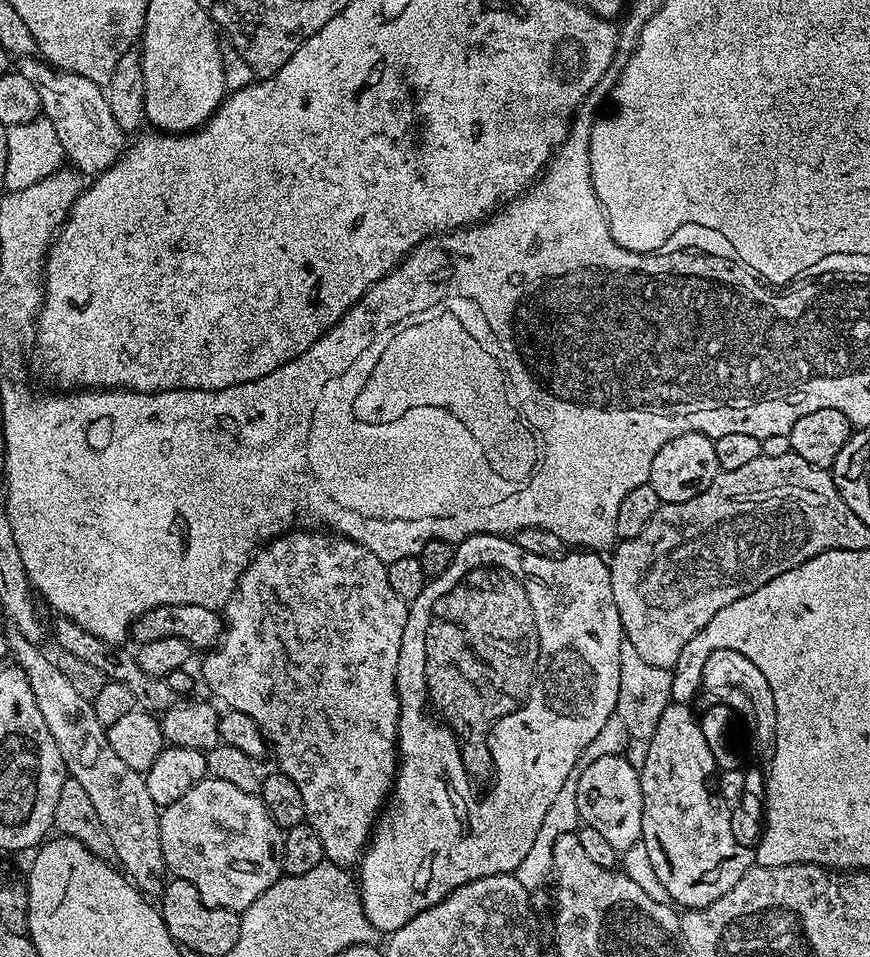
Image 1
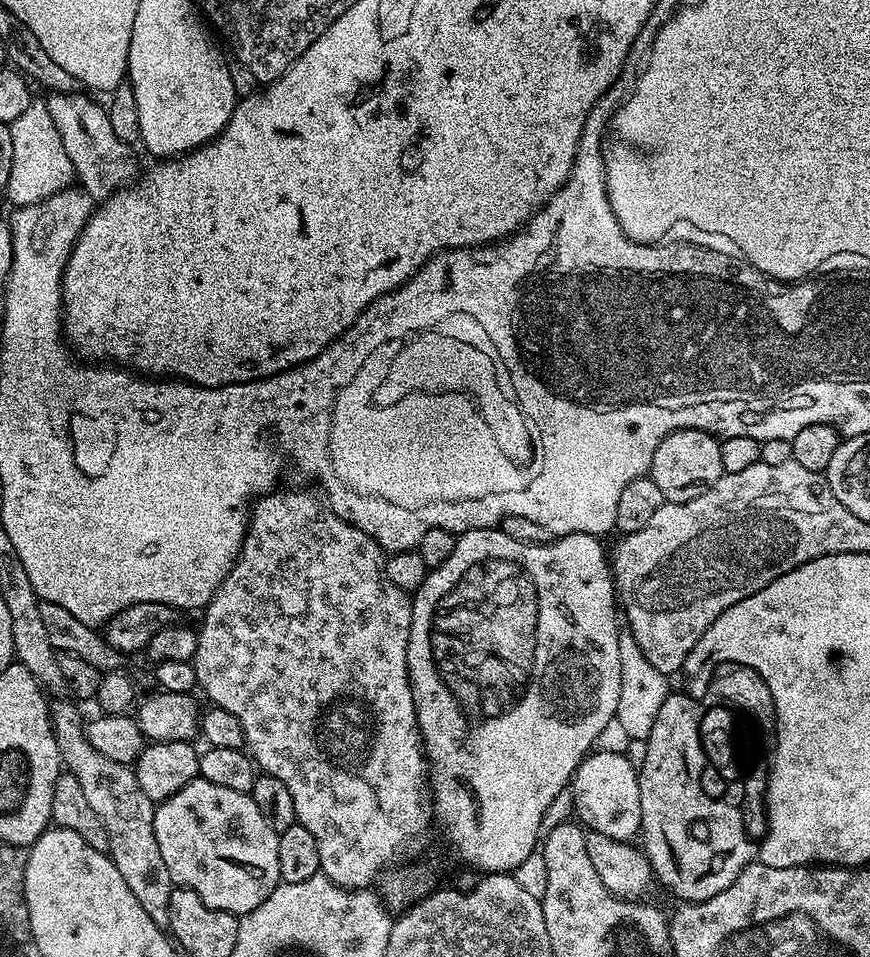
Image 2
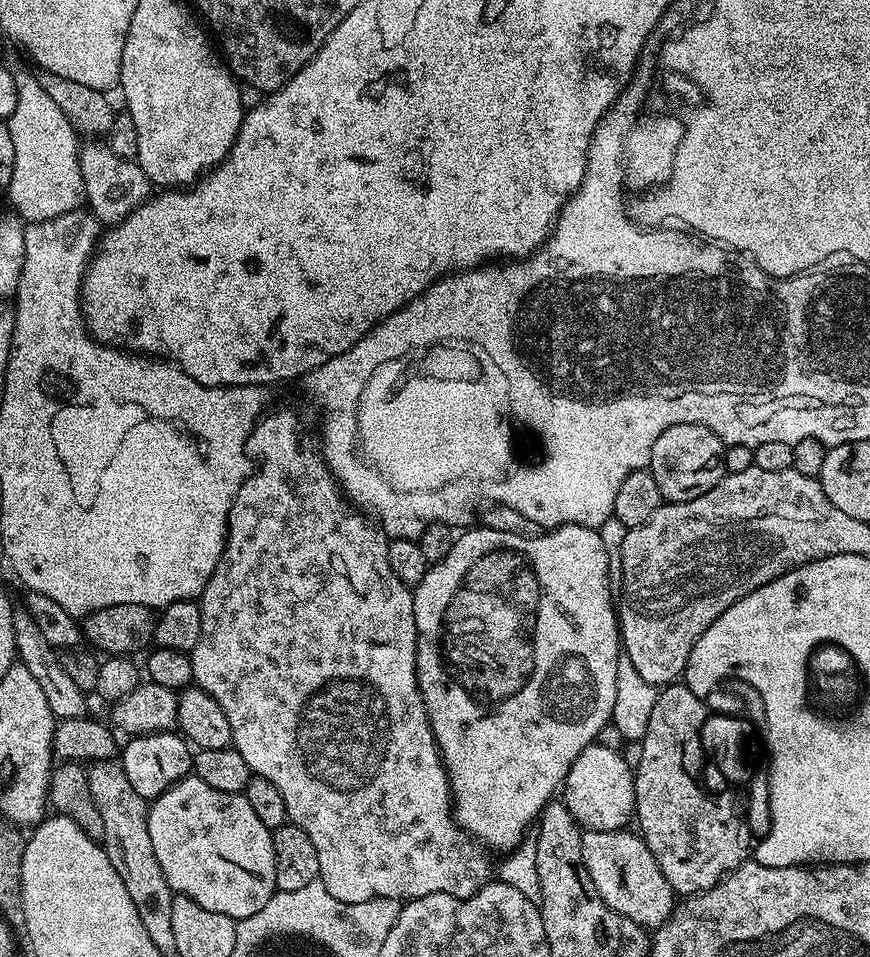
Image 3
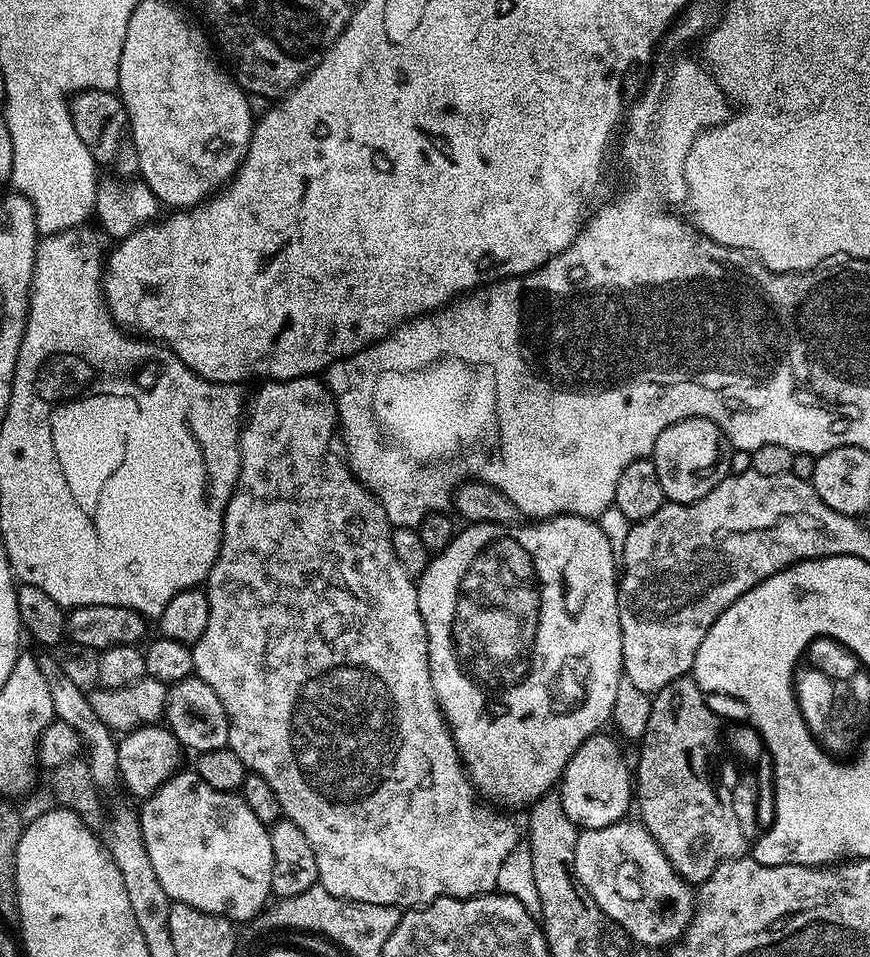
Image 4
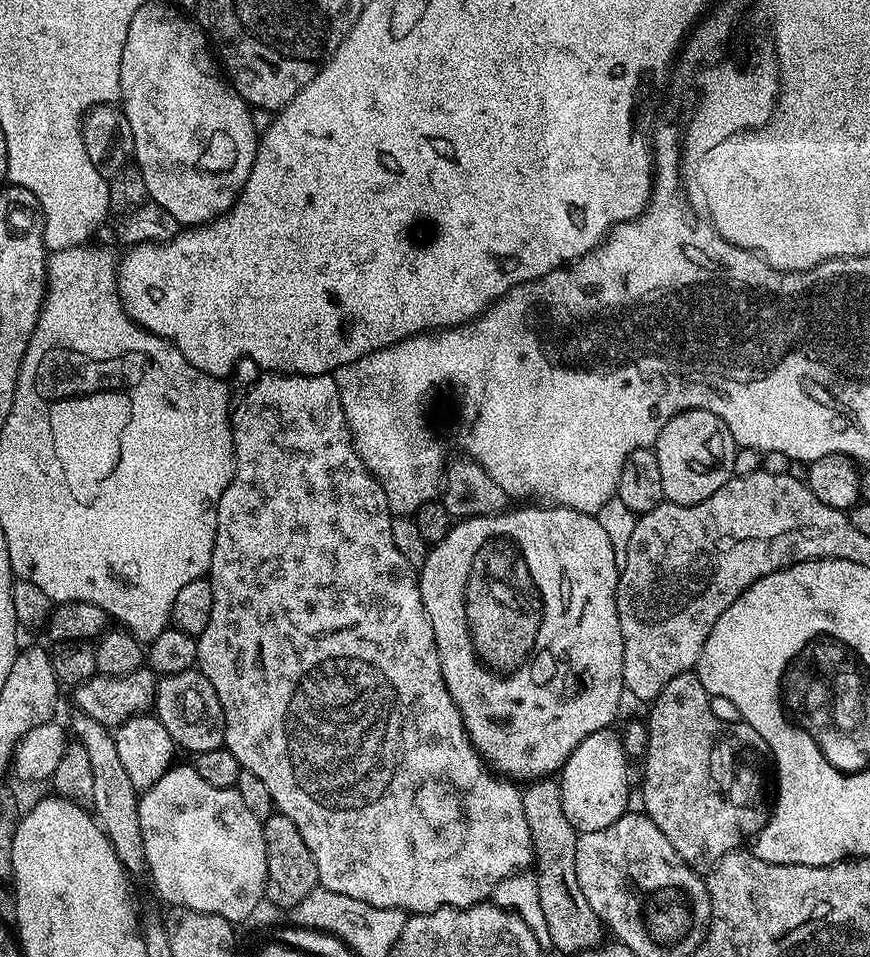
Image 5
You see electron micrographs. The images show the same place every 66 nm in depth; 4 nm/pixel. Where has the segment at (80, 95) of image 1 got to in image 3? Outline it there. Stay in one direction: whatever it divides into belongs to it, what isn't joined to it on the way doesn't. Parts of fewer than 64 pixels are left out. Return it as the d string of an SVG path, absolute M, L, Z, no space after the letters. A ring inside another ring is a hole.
M85 143L80 149L80 169L84 182L84 200L101 225L120 224L139 204L153 195L154 185L142 166L135 160L116 156L107 143Z

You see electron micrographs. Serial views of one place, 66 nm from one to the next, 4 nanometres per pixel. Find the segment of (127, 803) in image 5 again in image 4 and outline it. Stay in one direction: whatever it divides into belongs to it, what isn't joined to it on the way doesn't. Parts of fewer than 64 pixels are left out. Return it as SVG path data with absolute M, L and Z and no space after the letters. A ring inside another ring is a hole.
M41 655L39 662L42 674L46 674L46 682L50 686L50 698L54 702L56 711L55 719L66 722L66 726L70 726L79 734L80 743L86 749L86 759L90 766L90 774L94 774L96 787L107 790L107 788L114 787L115 784L119 785L121 779L118 770L118 750L116 749L118 740L102 722L102 718L98 718L98 714L94 714L94 706L89 693L83 688L74 686L74 682L70 682L70 678L66 678L66 674L62 674L62 668L58 666L55 655Z

